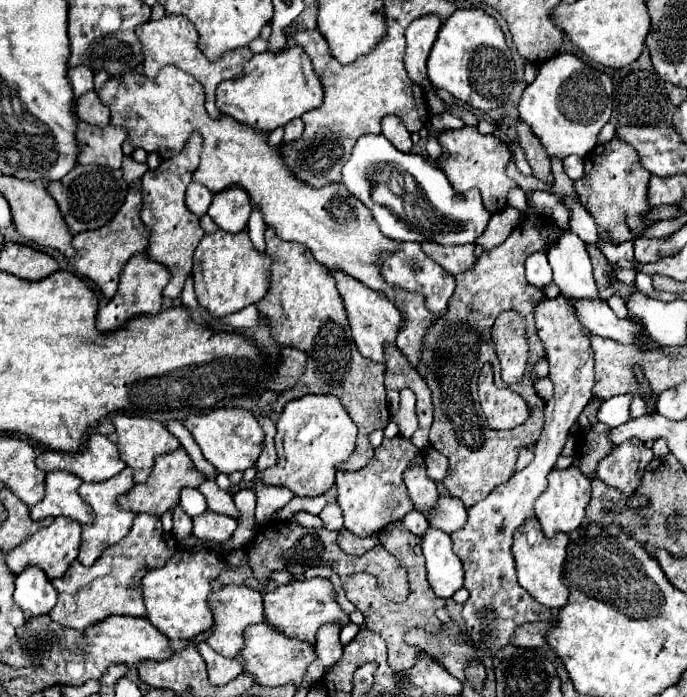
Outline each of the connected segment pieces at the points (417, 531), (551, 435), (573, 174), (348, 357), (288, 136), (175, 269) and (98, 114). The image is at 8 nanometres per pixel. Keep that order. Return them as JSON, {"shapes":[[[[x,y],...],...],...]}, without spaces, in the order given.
{"shapes":[[[[418,511],[409,512],[402,520],[401,524],[411,533],[417,536],[423,536],[429,524],[426,518]]],[[[563,296],[543,298],[537,302],[535,326],[545,346],[545,354],[549,360],[549,378],[553,382],[553,398],[545,404],[543,432],[533,450],[535,458],[527,468],[513,474],[505,484],[493,488],[493,492],[485,500],[467,508],[467,524],[459,528],[459,532],[451,534],[453,552],[461,558],[465,570],[463,586],[471,594],[469,600],[463,604],[467,634],[475,648],[479,648],[481,652],[497,652],[509,646],[509,640],[519,624],[535,620],[549,622],[553,618],[553,610],[533,600],[529,592],[519,586],[511,544],[515,530],[525,522],[525,518],[533,516],[533,504],[537,496],[547,488],[547,474],[555,466],[565,446],[569,428],[589,404],[591,390],[595,386],[595,358],[589,346],[589,330],[579,324],[573,306],[567,304]]],[[[569,156],[569,158],[565,158],[563,166],[565,166],[565,170],[567,170],[567,176],[569,176],[573,182],[577,182],[579,178],[583,178],[583,160],[581,160],[579,156]]],[[[271,228],[265,230],[265,242],[267,242],[267,254],[273,260],[271,266],[271,290],[267,296],[257,304],[257,308],[269,318],[271,322],[271,336],[281,346],[293,346],[297,350],[303,350],[309,360],[305,366],[303,376],[297,380],[297,384],[277,396],[275,402],[271,402],[271,410],[279,414],[283,410],[283,404],[305,396],[305,394],[333,394],[337,396],[351,420],[359,428],[357,436],[357,448],[351,458],[345,460],[345,464],[339,464],[339,470],[357,470],[363,468],[373,458],[373,448],[367,440],[369,432],[377,428],[385,428],[389,422],[389,406],[385,398],[385,364],[375,364],[373,360],[367,360],[359,354],[355,348],[351,328],[347,322],[347,314],[341,302],[341,296],[335,288],[335,280],[323,264],[319,264],[307,246],[299,242],[285,242],[275,236]]],[[[301,118],[293,119],[284,127],[284,142],[290,142],[298,139],[304,130],[304,124]]],[[[199,134],[191,136],[191,140],[187,142],[181,154],[169,160],[163,160],[157,170],[147,170],[143,176],[143,190],[141,190],[143,206],[141,206],[139,216],[145,228],[149,228],[149,244],[147,244],[145,254],[153,262],[161,262],[163,266],[167,266],[167,270],[171,272],[171,280],[163,290],[163,296],[167,298],[179,298],[181,288],[187,276],[191,274],[193,252],[205,234],[203,228],[199,226],[199,216],[195,216],[193,212],[187,212],[187,206],[185,206],[185,190],[191,182],[195,168],[199,166],[201,142],[203,140]]],[[[93,90],[77,98],[77,116],[79,120],[95,124],[95,126],[109,124],[109,108],[99,100],[99,96]]]]}

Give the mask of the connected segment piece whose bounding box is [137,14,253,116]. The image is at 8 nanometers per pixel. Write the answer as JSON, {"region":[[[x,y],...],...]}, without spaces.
{"region":[[[167,14],[161,20],[149,20],[147,24],[141,24],[137,28],[137,36],[139,36],[139,42],[143,44],[143,56],[145,56],[143,72],[145,72],[145,76],[155,76],[167,64],[175,64],[183,72],[191,74],[205,90],[205,106],[207,106],[209,116],[219,116],[219,110],[215,106],[215,88],[221,82],[221,78],[239,76],[243,72],[245,64],[253,56],[251,50],[245,46],[245,48],[237,48],[235,52],[227,52],[227,56],[219,58],[217,62],[209,62],[207,56],[203,56],[203,52],[197,48],[195,26],[185,16],[175,16],[175,14]]]}

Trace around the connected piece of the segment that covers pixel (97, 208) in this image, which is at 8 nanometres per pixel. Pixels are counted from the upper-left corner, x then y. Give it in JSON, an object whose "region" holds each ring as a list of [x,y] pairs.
{"region":[[[75,166],[65,178],[57,182],[49,182],[47,192],[57,202],[59,212],[63,214],[63,220],[71,234],[79,234],[85,230],[95,230],[105,226],[121,208],[127,196],[127,184],[123,180],[121,170],[113,168],[99,168],[99,166]]]}

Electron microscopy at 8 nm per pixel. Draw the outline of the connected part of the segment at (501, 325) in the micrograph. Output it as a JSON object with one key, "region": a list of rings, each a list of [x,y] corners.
{"region":[[[505,312],[495,320],[493,342],[501,360],[503,380],[510,386],[519,382],[525,372],[529,348],[525,326],[519,314]]]}

